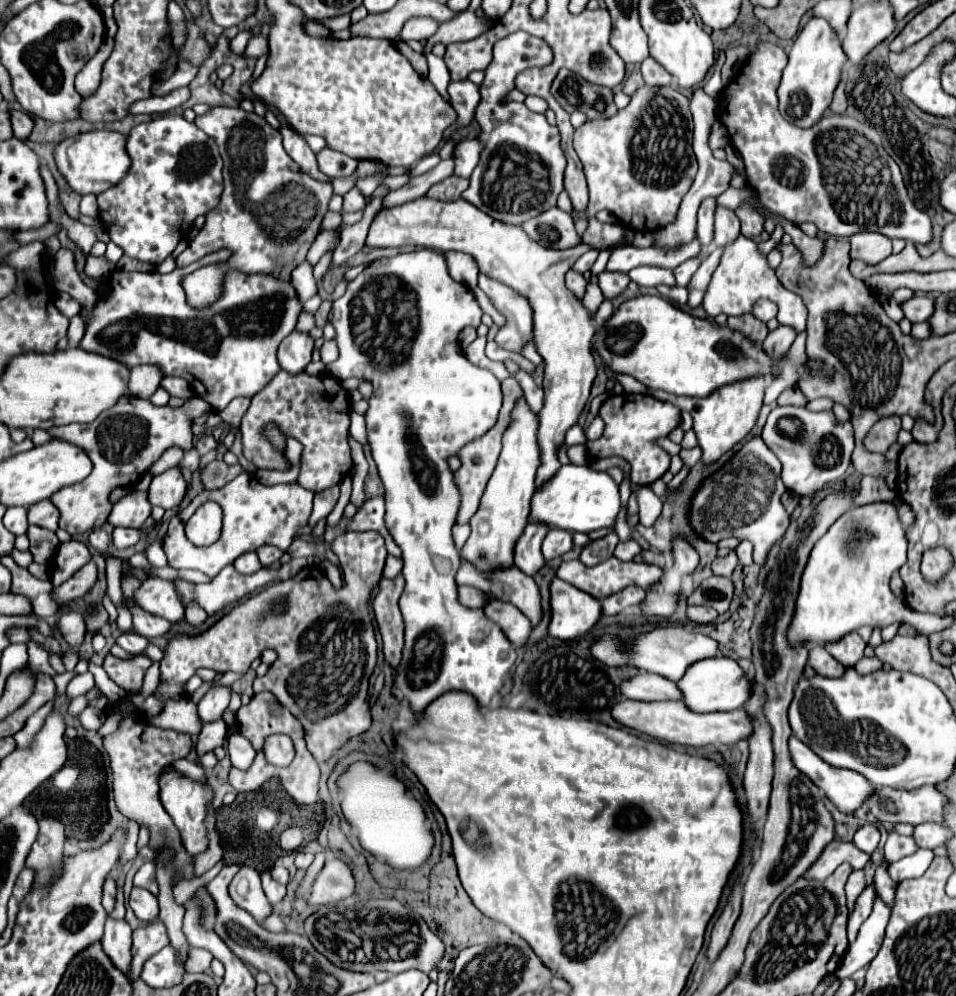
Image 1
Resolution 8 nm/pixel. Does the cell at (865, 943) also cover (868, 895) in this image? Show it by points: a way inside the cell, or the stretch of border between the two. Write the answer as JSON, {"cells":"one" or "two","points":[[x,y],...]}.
{"cells":"two","points":[[849,943],[854,942],[862,924],[870,916],[873,901],[877,895]]}

